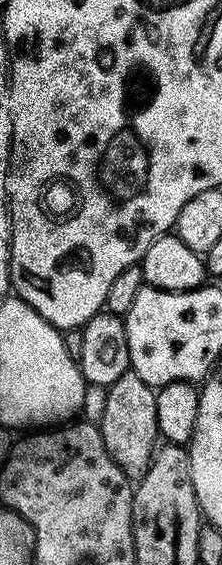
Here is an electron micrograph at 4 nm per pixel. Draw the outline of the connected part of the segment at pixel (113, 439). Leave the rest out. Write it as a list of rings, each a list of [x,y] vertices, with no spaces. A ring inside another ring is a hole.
[[[131,371],[124,373],[115,384],[108,386],[103,415],[99,419],[99,428],[103,435],[103,443],[107,443],[107,451],[111,459],[119,463],[121,470],[130,479],[144,477],[149,464],[153,461],[153,454],[158,448],[156,402],[154,386],[143,383],[143,379],[139,379],[139,375]]]

